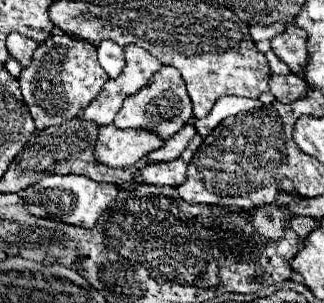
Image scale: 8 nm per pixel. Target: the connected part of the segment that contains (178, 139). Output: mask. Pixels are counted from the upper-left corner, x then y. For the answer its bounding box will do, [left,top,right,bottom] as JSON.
[147,123,197,163]

